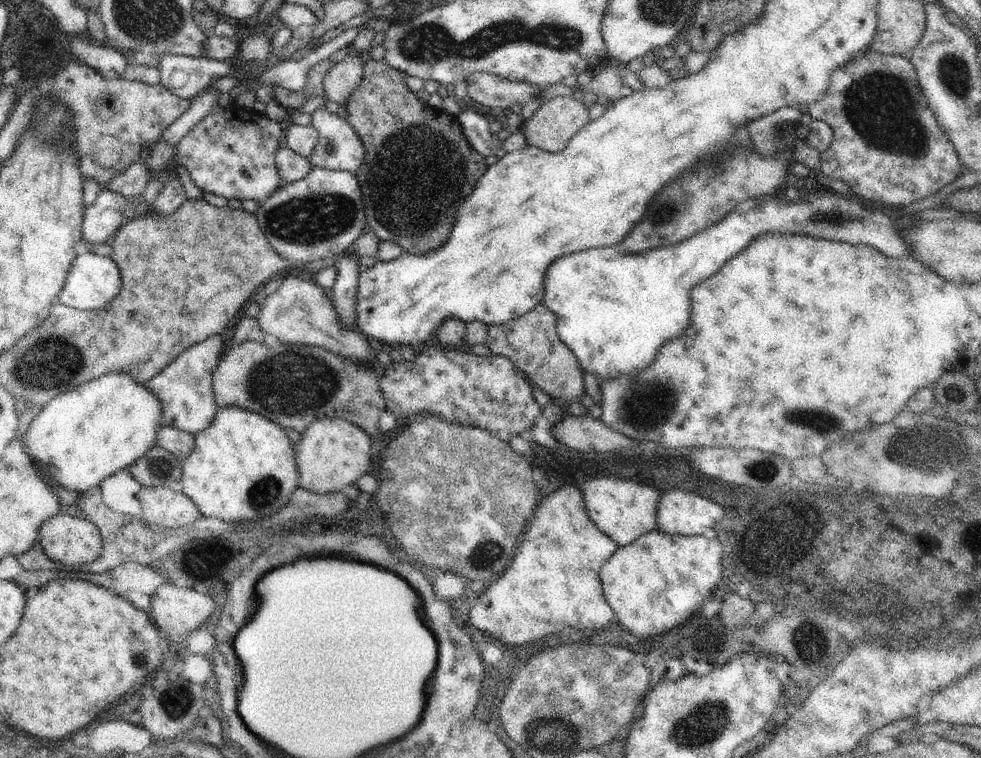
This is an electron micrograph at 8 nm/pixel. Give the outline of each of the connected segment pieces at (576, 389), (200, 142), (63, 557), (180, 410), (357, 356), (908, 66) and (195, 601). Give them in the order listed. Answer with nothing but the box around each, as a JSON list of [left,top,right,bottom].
[[484,301,586,400],[177,104,284,204],[38,512,103,567],[143,334,223,434],[256,271,376,365],[807,52,965,206],[149,584,214,644]]

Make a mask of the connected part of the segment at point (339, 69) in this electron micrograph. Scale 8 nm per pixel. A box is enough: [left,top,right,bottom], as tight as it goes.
[323,55,365,105]

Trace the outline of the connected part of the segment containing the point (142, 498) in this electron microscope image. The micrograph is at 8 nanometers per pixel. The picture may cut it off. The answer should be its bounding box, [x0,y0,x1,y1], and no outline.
[137,486,201,530]

